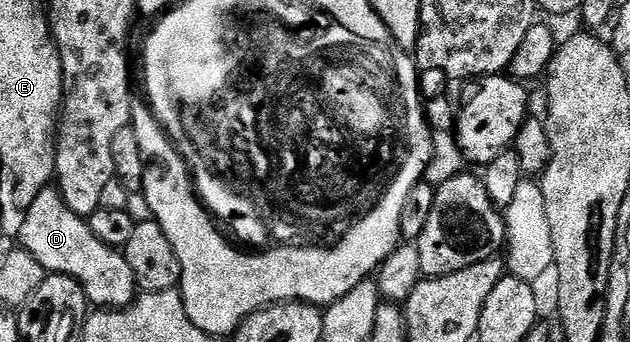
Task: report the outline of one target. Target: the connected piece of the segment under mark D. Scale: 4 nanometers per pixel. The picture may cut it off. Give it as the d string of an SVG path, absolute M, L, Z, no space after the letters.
M48 186L42 190L36 201L32 201L32 205L25 208L23 215L26 216L22 219L22 228L16 232L17 238L22 238L21 250L32 253L43 272L72 277L84 289L87 300L98 309L121 309L129 307L134 302L136 284L125 254L121 250L104 245L104 241L100 241L100 237L92 233L89 222L83 216L72 213L72 209L68 209L57 189Z

